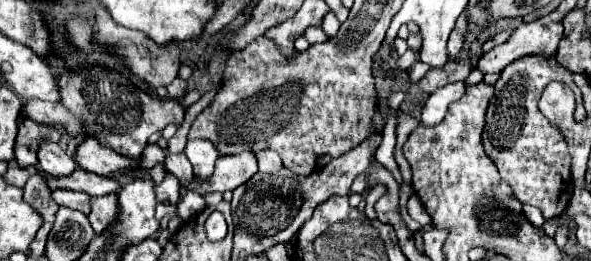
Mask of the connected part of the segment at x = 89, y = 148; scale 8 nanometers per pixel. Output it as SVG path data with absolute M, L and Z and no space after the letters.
M85 138L83 144L75 152L75 162L79 168L101 174L101 176L115 176L117 172L133 174L135 178L143 178L137 174L141 168L141 158L125 158L117 154L113 148L101 146L97 138Z

